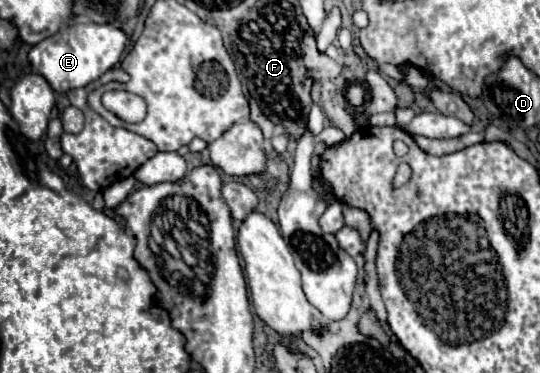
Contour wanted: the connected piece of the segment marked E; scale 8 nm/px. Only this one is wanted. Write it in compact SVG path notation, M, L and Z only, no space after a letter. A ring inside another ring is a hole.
M75 23L47 37L45 41L37 43L29 51L29 61L33 69L41 73L57 93L67 93L69 89L85 87L97 81L103 73L107 73L113 65L117 65L125 51L125 43L127 43L127 33L113 23L109 25Z

